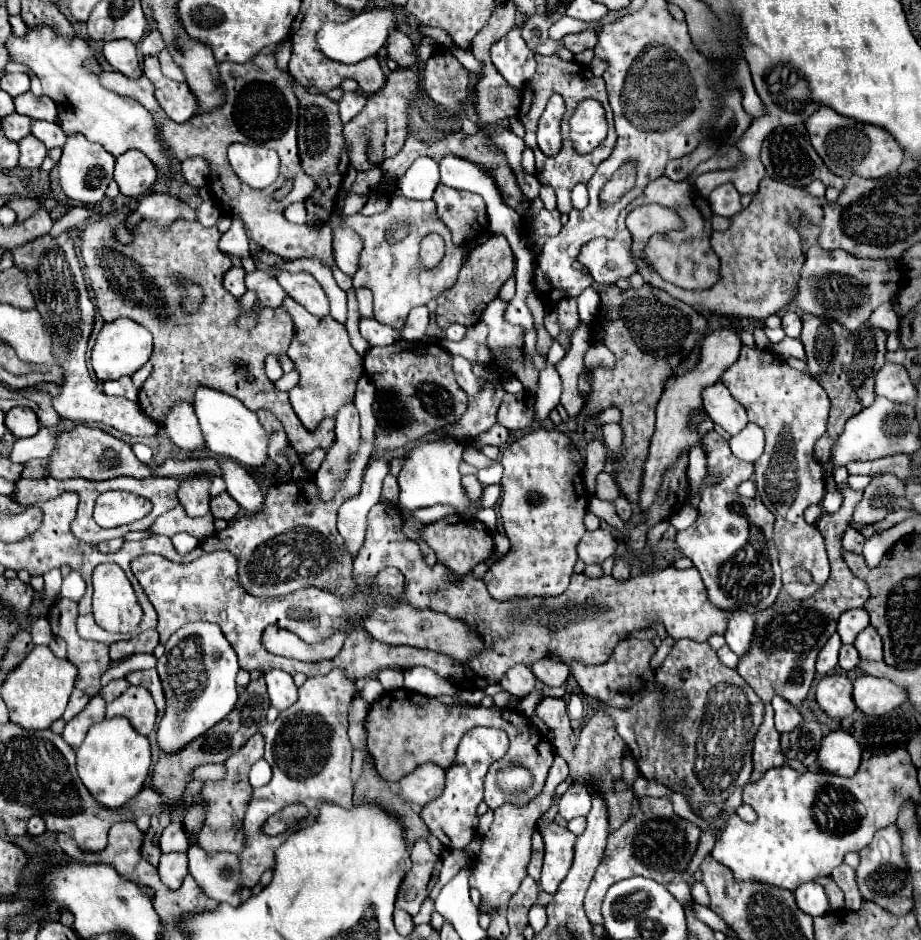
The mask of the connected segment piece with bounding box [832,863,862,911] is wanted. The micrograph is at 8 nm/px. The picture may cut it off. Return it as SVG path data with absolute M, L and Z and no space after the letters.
M842 863L840 867L836 867L832 871L832 879L844 891L846 909L858 911L860 909L860 903L862 903L862 897L860 897L860 891L858 891L858 885L856 885L856 873L854 873L854 869L848 867L846 863Z

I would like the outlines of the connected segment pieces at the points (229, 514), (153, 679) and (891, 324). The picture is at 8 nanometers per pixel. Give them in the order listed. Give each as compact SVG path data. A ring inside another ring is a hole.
M226 491L216 495L216 497L212 497L210 509L212 509L214 517L220 517L220 519L226 519L226 521L234 519L238 515L238 511L240 511L238 503L234 503L234 499L230 499L230 495Z
M156 669L132 671L132 673L128 673L128 681L130 681L132 685L142 685L142 687L146 687L146 689L154 695L154 701L156 701L156 707L158 707L160 715L166 713L166 697L164 697L164 689L162 689L162 683L160 683L160 677L158 677Z
M886 303L884 307L878 307L878 311L874 311L874 315L870 315L870 325L872 327L878 327L886 333L892 333L892 331L898 331L898 315L896 311L892 309L892 303Z

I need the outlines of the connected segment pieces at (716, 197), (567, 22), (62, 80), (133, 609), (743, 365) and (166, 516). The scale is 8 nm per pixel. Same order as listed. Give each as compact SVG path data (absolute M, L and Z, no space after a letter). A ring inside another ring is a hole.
M724 183L724 185L716 187L710 193L710 197L708 197L712 213L720 213L720 215L734 215L734 213L738 213L738 211L743 209L740 196L740 193L738 193L732 183Z
M610 11L604 19L600 19L598 23L584 23L584 21L576 21L576 19L572 19L572 17L562 17L558 23L554 23L554 27L550 27L550 39L554 39L554 41L560 41L564 35L568 35L568 33L578 33L578 31L582 31L582 29L588 29L588 27L592 27L592 29L598 29L598 27L602 27L602 23L606 23L606 19L610 19L610 15L618 15L618 11Z
M38 27L28 29L26 37L12 35L6 47L14 61L28 65L30 71L42 81L44 95L52 97L58 105L56 123L64 129L64 133L82 133L86 135L86 139L102 143L114 157L126 153L128 149L138 149L146 157L150 157L158 169L168 171L168 159L162 153L164 145L158 139L152 115L138 101L130 97L120 97L118 93L100 87L98 75L90 73L84 67L84 59L94 55L84 39L64 39L48 27Z
M104 563L98 565L92 574L93 585L93 615L100 627L104 627L109 632L126 634L134 633L138 629L140 619L142 619L142 607L136 599L136 593L122 571L122 567L114 563Z
M742 347L738 361L720 377L732 397L746 409L748 419L764 429L766 451L754 463L754 481L758 497L774 513L774 541L780 555L784 593L792 599L808 599L824 587L830 575L826 547L816 525L804 521L804 509L824 499L822 465L816 463L814 443L824 435L830 399L822 385L808 373L792 369L786 361L768 349ZM804 565L814 581L802 585L794 579L792 567Z
M176 505L172 511L166 511L162 513L154 523L152 523L152 531L158 533L158 535L174 535L178 531L186 531L190 535L196 535L196 527L192 527L192 523L188 525L188 515L186 511L182 509L182 505Z

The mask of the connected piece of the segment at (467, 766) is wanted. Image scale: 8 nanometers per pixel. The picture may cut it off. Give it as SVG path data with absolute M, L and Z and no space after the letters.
M474 727L462 737L462 741L458 745L454 767L450 767L446 771L444 793L438 799L434 799L434 803L428 803L420 811L428 829L442 841L444 847L462 849L476 835L476 825L478 825L476 807L480 805L482 795L484 795L484 775L488 773L488 767L494 761L504 757L506 747L508 747L506 733L502 729L494 729L494 727Z

